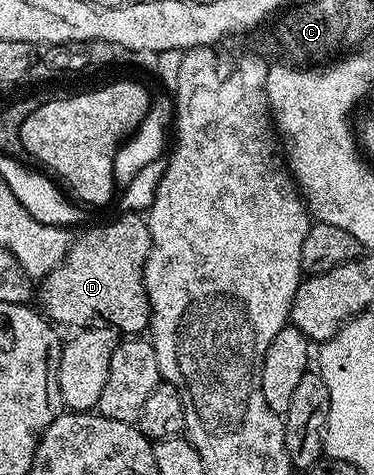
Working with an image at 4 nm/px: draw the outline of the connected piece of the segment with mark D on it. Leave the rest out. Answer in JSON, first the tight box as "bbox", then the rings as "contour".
{"bbox":[37,214,151,337],"contour":[[[142,214],[139,215],[123,215],[120,219],[115,219],[112,223],[103,223],[100,227],[91,227],[84,233],[80,239],[76,238],[72,242],[71,248],[67,250],[67,255],[60,261],[54,269],[47,275],[43,276],[37,287],[37,303],[41,308],[42,314],[50,319],[52,324],[60,325],[64,323],[70,329],[83,329],[88,325],[94,324],[96,320],[102,321],[106,326],[114,329],[116,332],[122,333],[127,337],[135,337],[140,333],[146,332],[151,326],[151,306],[149,305],[149,297],[145,293],[145,281],[143,280],[143,270],[145,269],[145,261],[149,257],[149,249],[151,248],[151,238],[149,237],[149,229],[147,228],[147,220]]]}

